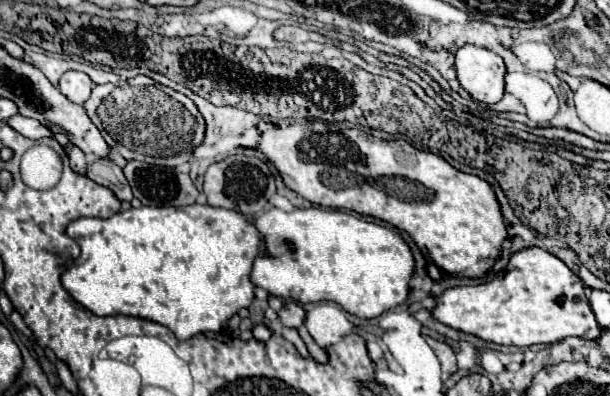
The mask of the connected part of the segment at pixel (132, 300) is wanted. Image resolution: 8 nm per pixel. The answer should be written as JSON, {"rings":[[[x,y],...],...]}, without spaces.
{"rings":[[[201,204],[183,208],[141,206],[121,210],[111,218],[77,218],[67,224],[65,234],[79,244],[81,254],[61,274],[61,284],[97,316],[127,314],[147,318],[165,324],[179,340],[189,340],[199,332],[226,331],[229,318],[255,298],[249,274],[253,260],[263,254],[265,244],[259,230],[241,212]]]}

